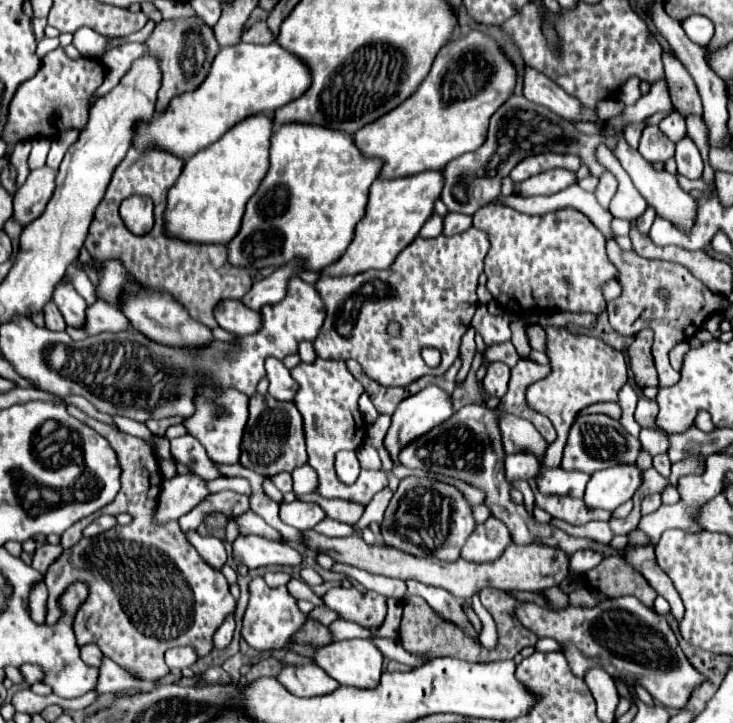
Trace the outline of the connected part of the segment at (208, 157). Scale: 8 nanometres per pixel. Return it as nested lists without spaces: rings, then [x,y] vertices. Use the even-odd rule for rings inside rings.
[[[258,113],[234,125],[222,139],[198,151],[184,165],[182,175],[168,193],[166,229],[170,235],[194,243],[228,245],[240,231],[248,199],[256,193],[270,167],[270,137],[274,131],[272,115]]]

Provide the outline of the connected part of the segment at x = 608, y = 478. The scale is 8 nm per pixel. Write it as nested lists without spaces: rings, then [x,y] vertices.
[[[618,465],[610,469],[596,471],[586,487],[584,501],[588,507],[600,507],[606,511],[614,511],[642,485],[642,469],[634,465]]]

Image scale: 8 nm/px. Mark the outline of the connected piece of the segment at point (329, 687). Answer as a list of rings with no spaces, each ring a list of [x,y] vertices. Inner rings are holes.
[[[286,663],[276,677],[296,697],[320,697],[336,691],[340,685],[318,665],[290,665]]]

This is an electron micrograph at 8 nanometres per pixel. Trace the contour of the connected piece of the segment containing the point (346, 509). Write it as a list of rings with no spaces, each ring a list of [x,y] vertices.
[[[297,495],[297,499],[304,502],[318,503],[322,507],[322,511],[330,517],[330,519],[336,519],[340,523],[348,523],[348,525],[354,525],[362,513],[364,513],[364,507],[362,505],[354,505],[352,501],[340,501],[340,499],[326,499],[326,497],[320,497],[320,495]]]

